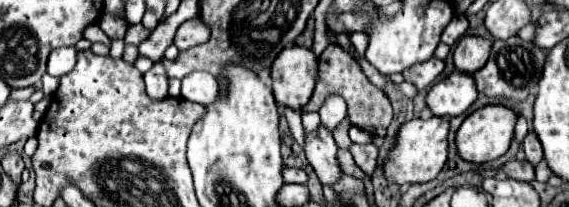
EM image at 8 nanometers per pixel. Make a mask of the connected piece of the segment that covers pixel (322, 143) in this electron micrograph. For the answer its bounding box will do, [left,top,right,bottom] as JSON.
[304,127,342,187]

